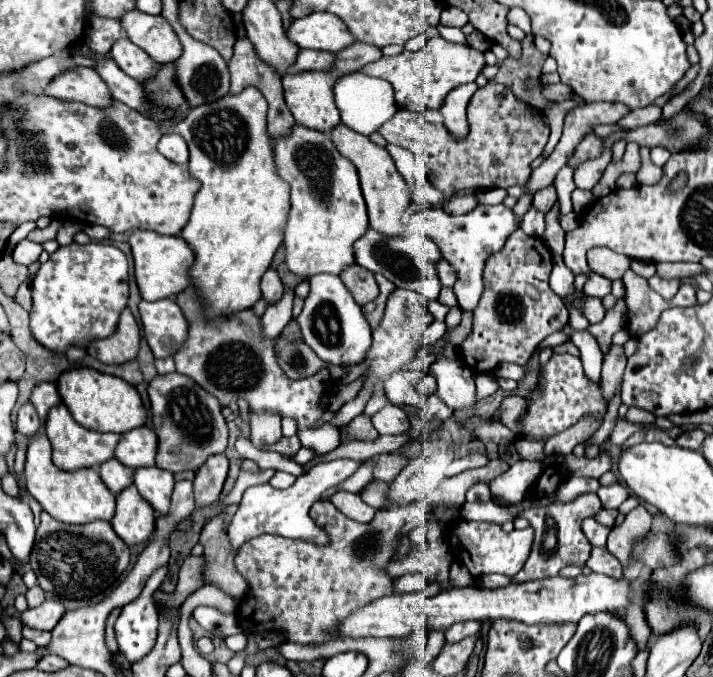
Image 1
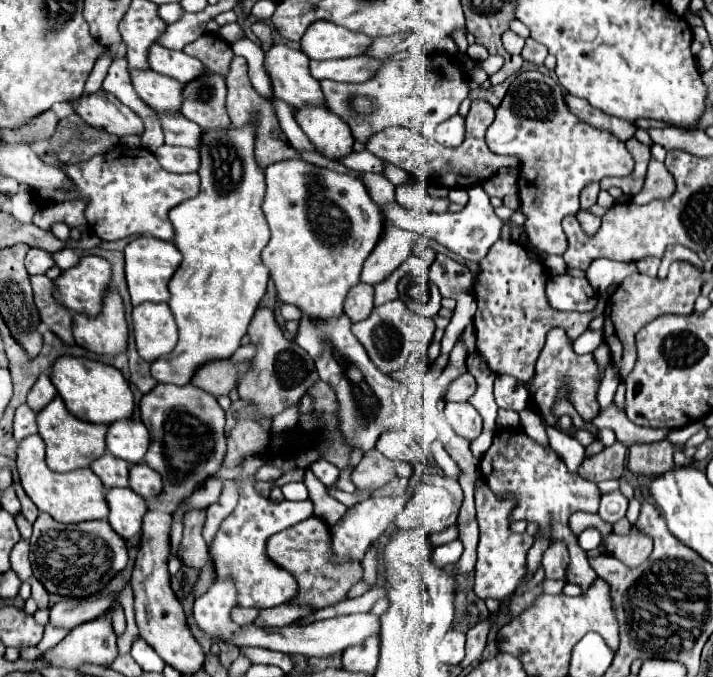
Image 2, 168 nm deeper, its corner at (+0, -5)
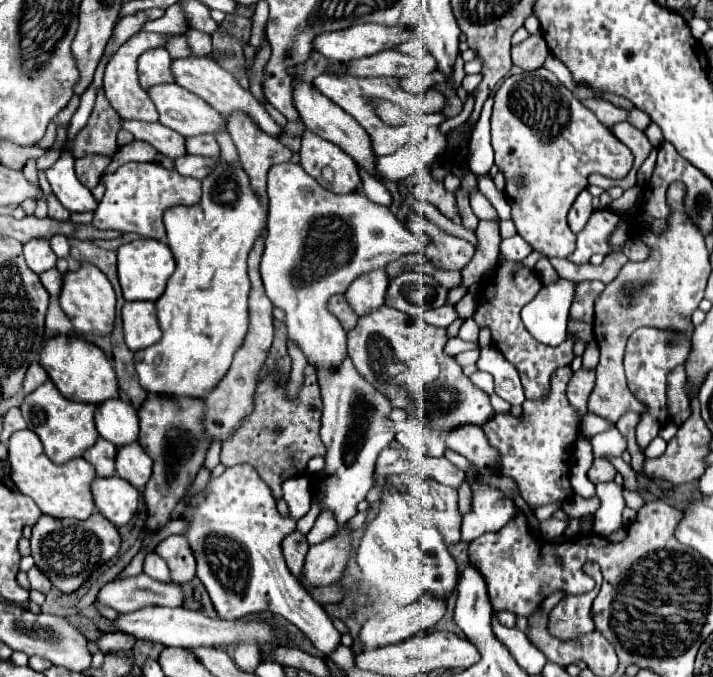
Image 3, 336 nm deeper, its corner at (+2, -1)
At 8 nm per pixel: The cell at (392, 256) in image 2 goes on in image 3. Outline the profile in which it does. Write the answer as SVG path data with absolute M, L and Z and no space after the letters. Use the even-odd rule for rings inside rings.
M378 267L354 279L346 291L346 299L354 307L356 315L362 317L366 315L366 311L372 311L374 307L380 307L384 303L386 289L388 289L388 275L384 267Z

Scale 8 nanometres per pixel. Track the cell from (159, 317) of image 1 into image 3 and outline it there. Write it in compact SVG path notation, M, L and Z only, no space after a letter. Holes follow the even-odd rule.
M152 301L124 303L122 321L124 321L124 341L130 347L130 351L146 349L162 339L156 305Z

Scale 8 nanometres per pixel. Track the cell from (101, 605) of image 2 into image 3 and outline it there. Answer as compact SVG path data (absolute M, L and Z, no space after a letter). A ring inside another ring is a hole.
M140 573L136 577L108 581L98 591L94 603L112 607L118 613L134 613L148 605L178 607L182 605L182 591L176 583L160 583Z

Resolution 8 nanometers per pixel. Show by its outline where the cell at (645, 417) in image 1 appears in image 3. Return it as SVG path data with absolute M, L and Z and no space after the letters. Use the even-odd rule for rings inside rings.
M594 459L592 467L588 469L588 479L590 479L592 483L612 481L616 473L618 473L618 471L614 469L614 465L612 465L610 461L606 461L606 459Z

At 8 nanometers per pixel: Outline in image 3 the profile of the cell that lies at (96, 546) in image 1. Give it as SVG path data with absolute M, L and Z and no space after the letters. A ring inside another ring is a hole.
M94 513L86 521L56 519L50 515L42 515L32 527L30 549L36 567L50 579L50 583L62 593L72 593L78 591L94 571L98 571L102 565L106 565L118 555L120 533L100 513Z

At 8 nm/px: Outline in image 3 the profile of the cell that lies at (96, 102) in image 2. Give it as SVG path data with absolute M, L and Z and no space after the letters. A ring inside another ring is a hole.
M122 119L122 129L130 131L134 135L134 139L150 143L154 149L158 149L162 155L166 155L170 159L186 153L184 137L178 135L170 127L164 127L162 123L146 123L146 121Z

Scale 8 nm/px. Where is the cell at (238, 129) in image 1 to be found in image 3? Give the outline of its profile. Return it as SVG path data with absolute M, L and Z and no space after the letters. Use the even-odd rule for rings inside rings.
M214 159L214 169L202 179L202 201L196 205L178 205L164 211L168 245L176 259L176 271L168 279L164 295L156 301L162 341L136 353L136 371L146 391L170 397L206 397L210 389L230 369L234 353L244 343L248 333L248 293L250 279L246 259L256 239L266 229L268 209L250 187L250 177L242 165Z

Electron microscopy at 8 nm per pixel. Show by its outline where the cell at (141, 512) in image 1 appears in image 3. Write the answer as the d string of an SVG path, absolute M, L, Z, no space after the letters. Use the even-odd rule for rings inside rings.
M96 477L92 481L92 495L100 513L116 527L126 525L134 517L140 499L140 493L120 477Z

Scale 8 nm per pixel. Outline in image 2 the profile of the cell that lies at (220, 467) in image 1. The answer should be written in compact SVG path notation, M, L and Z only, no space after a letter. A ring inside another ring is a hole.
M190 511L184 519L184 535L182 535L182 541L180 541L176 555L186 567L204 569L210 561L208 545L202 539L204 521L206 521L204 511Z

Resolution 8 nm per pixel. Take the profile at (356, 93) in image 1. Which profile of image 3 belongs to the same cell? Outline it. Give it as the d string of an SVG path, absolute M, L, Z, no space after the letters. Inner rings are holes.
M358 166L359 174L362 180L362 191L374 203L390 207L392 203L392 197L389 191L385 188L381 181L373 178L366 170L361 166Z

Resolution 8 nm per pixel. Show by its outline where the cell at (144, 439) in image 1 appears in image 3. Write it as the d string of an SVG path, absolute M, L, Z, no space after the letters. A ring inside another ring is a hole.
M110 399L96 407L96 429L100 437L116 447L138 441L138 415L130 403L122 399Z

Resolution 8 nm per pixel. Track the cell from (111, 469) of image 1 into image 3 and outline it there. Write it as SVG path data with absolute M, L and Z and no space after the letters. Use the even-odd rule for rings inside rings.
M98 439L98 443L86 451L86 461L90 461L96 469L98 477L114 477L116 475L116 445L106 439Z

